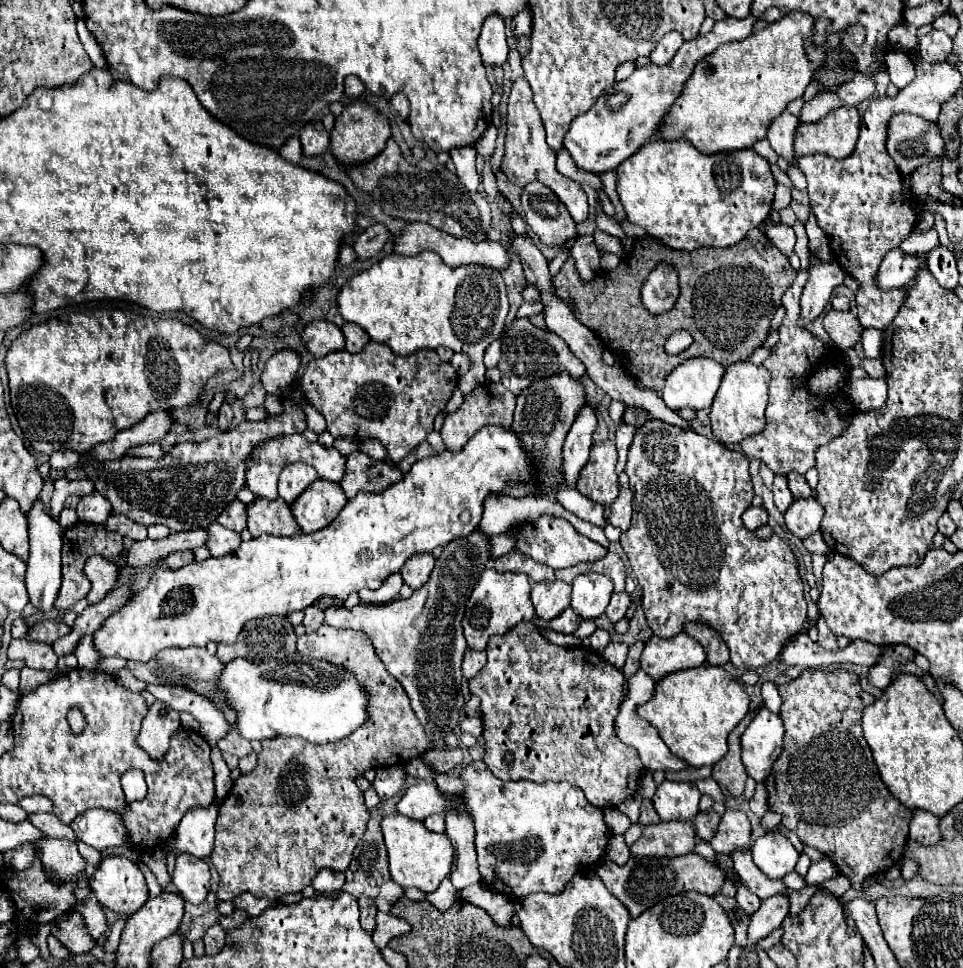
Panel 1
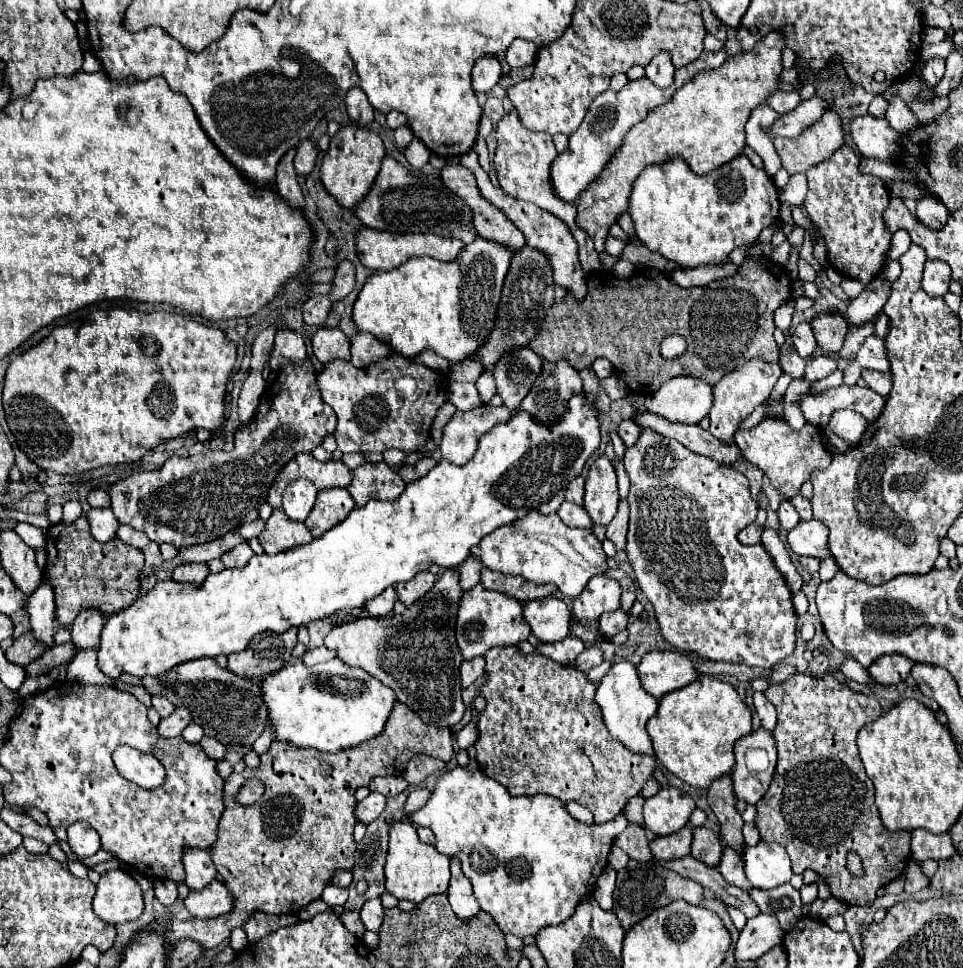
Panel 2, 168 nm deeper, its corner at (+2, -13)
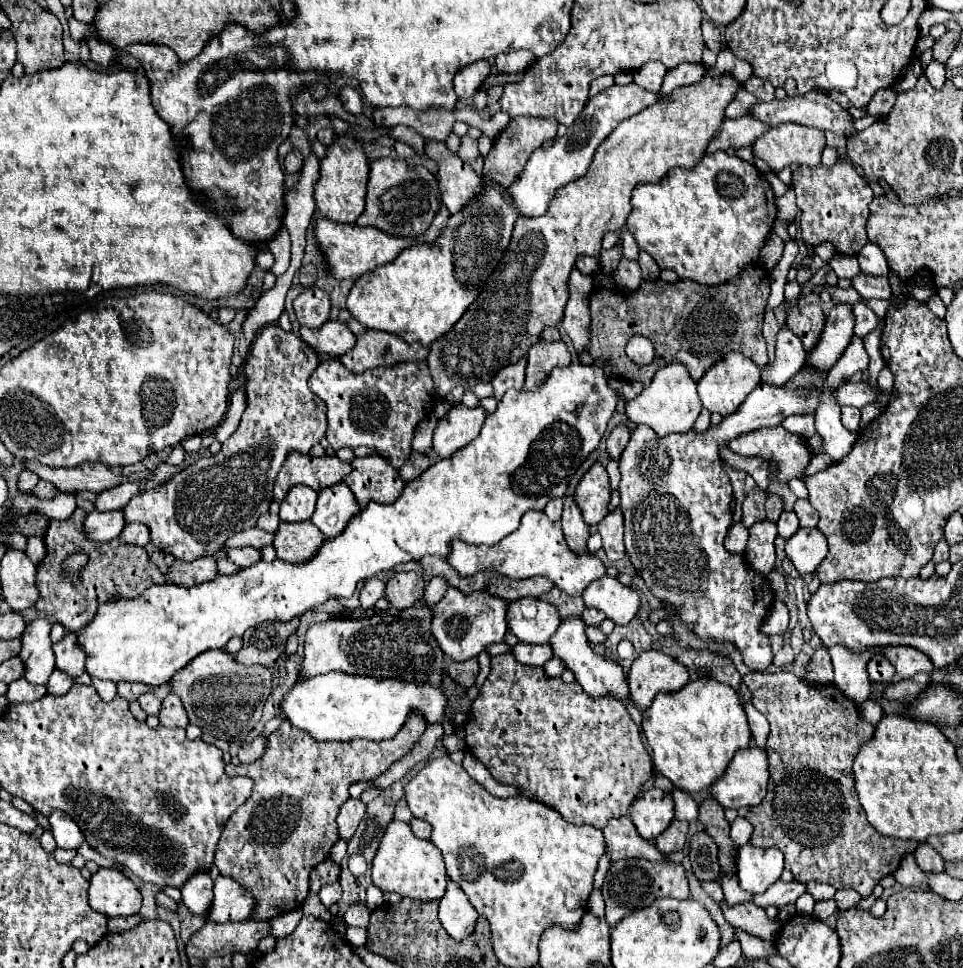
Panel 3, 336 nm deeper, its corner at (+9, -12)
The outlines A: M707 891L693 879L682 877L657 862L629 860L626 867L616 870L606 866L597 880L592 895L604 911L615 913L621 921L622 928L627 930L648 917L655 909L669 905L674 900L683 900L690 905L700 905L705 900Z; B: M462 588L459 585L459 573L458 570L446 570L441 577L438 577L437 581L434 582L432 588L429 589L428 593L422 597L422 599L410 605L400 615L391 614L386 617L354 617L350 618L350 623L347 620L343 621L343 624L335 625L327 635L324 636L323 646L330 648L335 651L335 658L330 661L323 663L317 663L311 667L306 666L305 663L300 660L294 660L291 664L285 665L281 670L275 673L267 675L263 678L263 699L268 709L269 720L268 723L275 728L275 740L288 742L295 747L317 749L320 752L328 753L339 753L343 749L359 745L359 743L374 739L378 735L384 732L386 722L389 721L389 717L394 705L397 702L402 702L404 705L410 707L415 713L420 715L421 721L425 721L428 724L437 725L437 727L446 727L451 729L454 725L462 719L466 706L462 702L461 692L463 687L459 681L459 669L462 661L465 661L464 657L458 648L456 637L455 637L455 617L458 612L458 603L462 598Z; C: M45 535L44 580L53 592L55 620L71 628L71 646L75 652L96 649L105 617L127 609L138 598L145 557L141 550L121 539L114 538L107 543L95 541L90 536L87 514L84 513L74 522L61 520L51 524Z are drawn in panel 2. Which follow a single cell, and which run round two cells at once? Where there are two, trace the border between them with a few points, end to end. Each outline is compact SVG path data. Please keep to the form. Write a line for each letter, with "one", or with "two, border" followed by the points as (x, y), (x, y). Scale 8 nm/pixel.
A: two, border (617, 872), (612, 892), (613, 911)
B: two, border (335, 658), (348, 667), (361, 667), (388, 686), (397, 696), (398, 701)
C: two, border (104, 617), (95, 608), (84, 608), (71, 622), (70, 627)

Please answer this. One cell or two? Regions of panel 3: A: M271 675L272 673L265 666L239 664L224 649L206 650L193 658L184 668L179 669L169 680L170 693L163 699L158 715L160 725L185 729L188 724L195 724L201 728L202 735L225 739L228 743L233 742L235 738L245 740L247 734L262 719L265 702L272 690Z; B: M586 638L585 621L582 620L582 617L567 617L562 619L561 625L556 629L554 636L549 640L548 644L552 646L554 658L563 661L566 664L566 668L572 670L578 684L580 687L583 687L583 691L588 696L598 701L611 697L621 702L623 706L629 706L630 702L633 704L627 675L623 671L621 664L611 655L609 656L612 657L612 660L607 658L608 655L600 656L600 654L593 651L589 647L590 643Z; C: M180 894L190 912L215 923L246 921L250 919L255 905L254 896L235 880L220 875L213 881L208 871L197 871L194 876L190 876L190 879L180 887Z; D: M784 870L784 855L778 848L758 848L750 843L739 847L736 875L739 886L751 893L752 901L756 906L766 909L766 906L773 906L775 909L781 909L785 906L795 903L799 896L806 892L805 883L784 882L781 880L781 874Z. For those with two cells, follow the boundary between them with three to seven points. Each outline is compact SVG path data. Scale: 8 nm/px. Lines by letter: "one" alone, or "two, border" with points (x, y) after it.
A: two, border (170, 693), (174, 692), (179, 696), (182, 708), (190, 723)
B: one
C: two, border (214, 881), (211, 888), (212, 898), (207, 906), (205, 917)
D: two, border (779, 879), (762, 892), (752, 895)

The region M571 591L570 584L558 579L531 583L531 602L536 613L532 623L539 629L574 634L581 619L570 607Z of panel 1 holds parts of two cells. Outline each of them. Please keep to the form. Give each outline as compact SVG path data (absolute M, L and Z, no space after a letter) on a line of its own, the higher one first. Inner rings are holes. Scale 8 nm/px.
M555 579L553 581L531 583L531 602L536 617L551 620L570 607L572 587Z
M571 607L566 608L564 612L551 620L544 620L539 617L534 617L532 620L532 623L539 629L554 630L562 634L574 634L580 622L579 614L576 614Z

